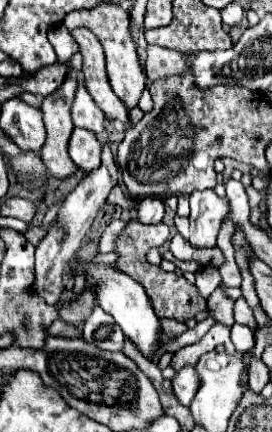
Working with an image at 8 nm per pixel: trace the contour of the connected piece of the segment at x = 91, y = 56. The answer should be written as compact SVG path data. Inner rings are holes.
M75 28L71 30L71 36L79 44L79 52L83 56L83 76L85 76L85 88L95 100L95 104L105 112L109 120L121 120L129 126L127 108L121 100L115 98L105 70L105 54L101 48L101 42L95 34L91 34L87 28Z

